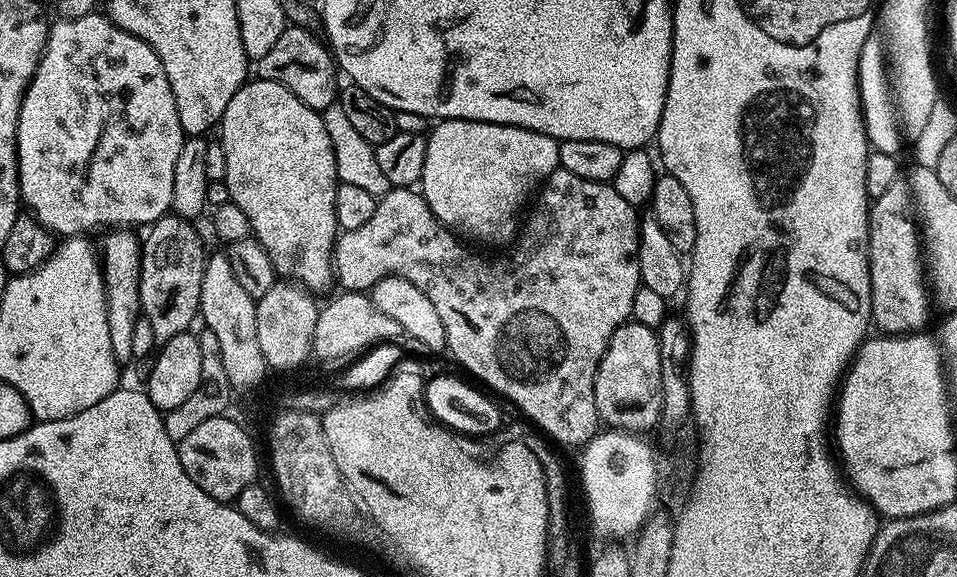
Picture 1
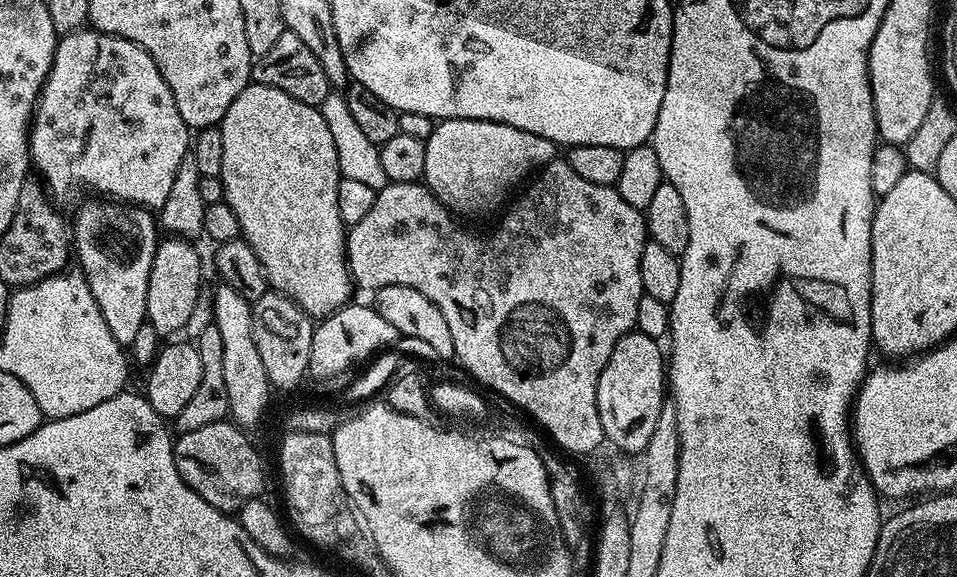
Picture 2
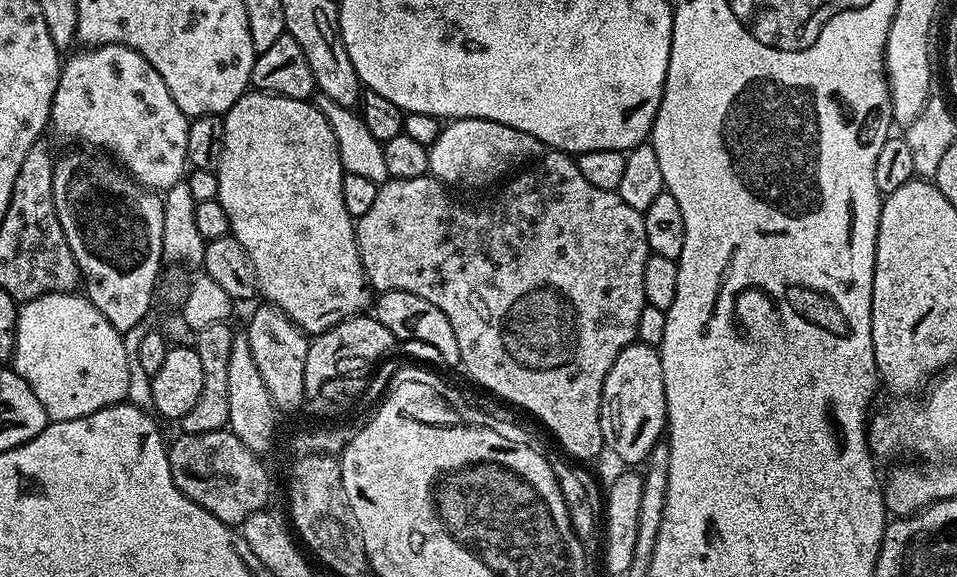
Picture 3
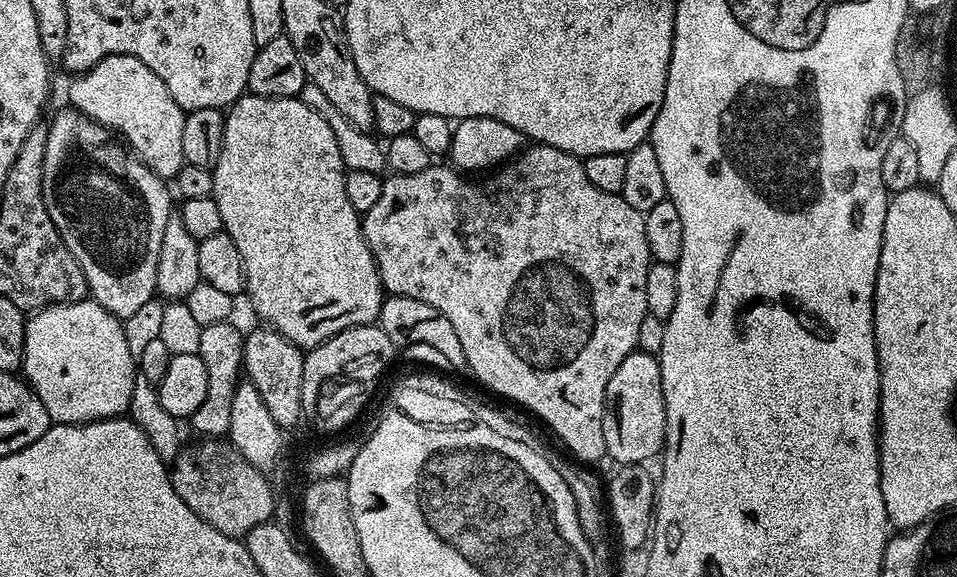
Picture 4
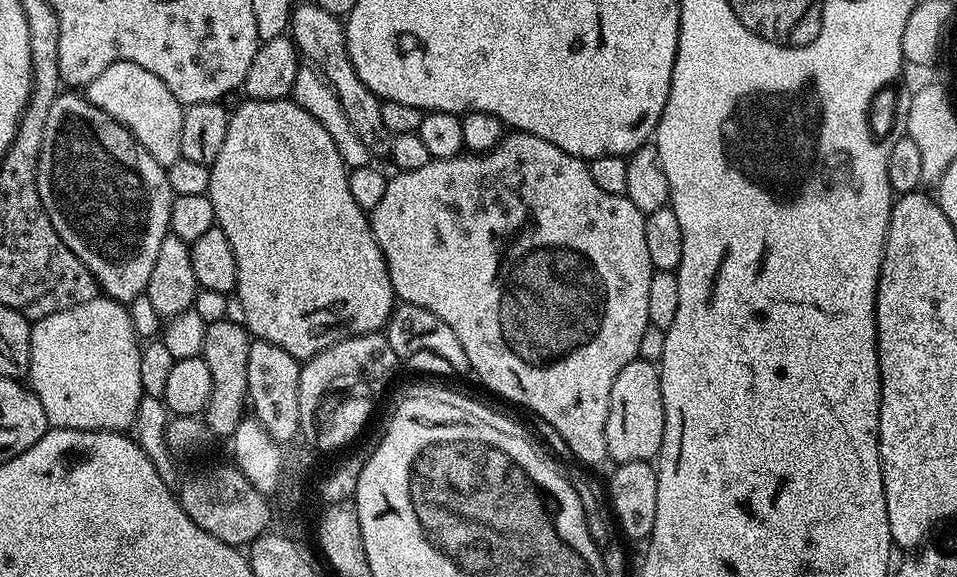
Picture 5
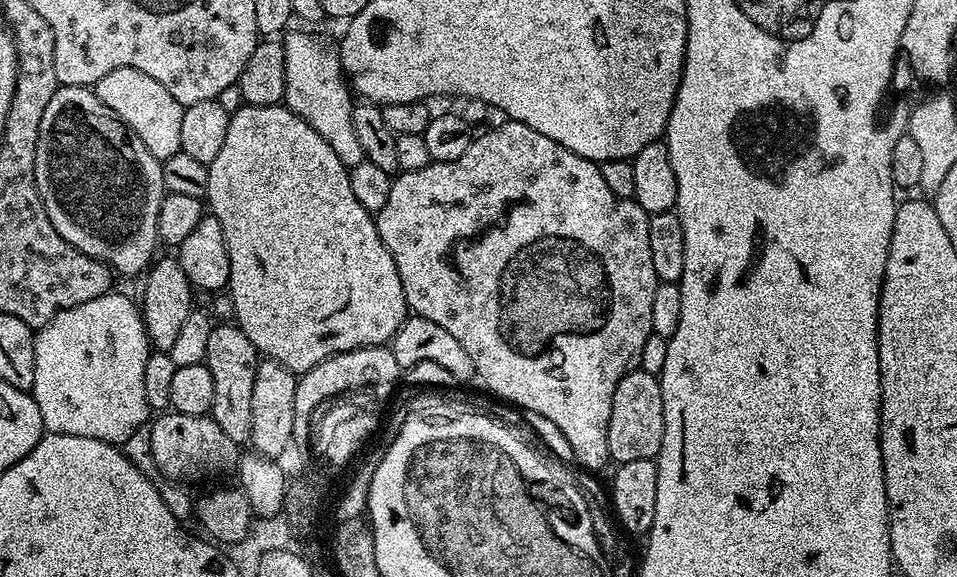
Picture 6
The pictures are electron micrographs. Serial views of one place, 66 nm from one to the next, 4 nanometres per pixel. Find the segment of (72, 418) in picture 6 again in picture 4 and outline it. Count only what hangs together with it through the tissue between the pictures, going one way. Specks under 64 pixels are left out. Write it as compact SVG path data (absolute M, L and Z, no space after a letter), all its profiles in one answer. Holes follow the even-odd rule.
M85 298L73 304L51 304L48 308L41 308L39 312L33 312L27 317L24 325L24 363L22 365L22 376L29 388L38 394L42 406L46 406L49 421L57 424L78 424L90 420L111 420L125 415L130 406L130 398L134 394L134 382L138 375L138 360L128 349L128 336L124 333L125 325L116 316L111 314L97 304L91 298Z

